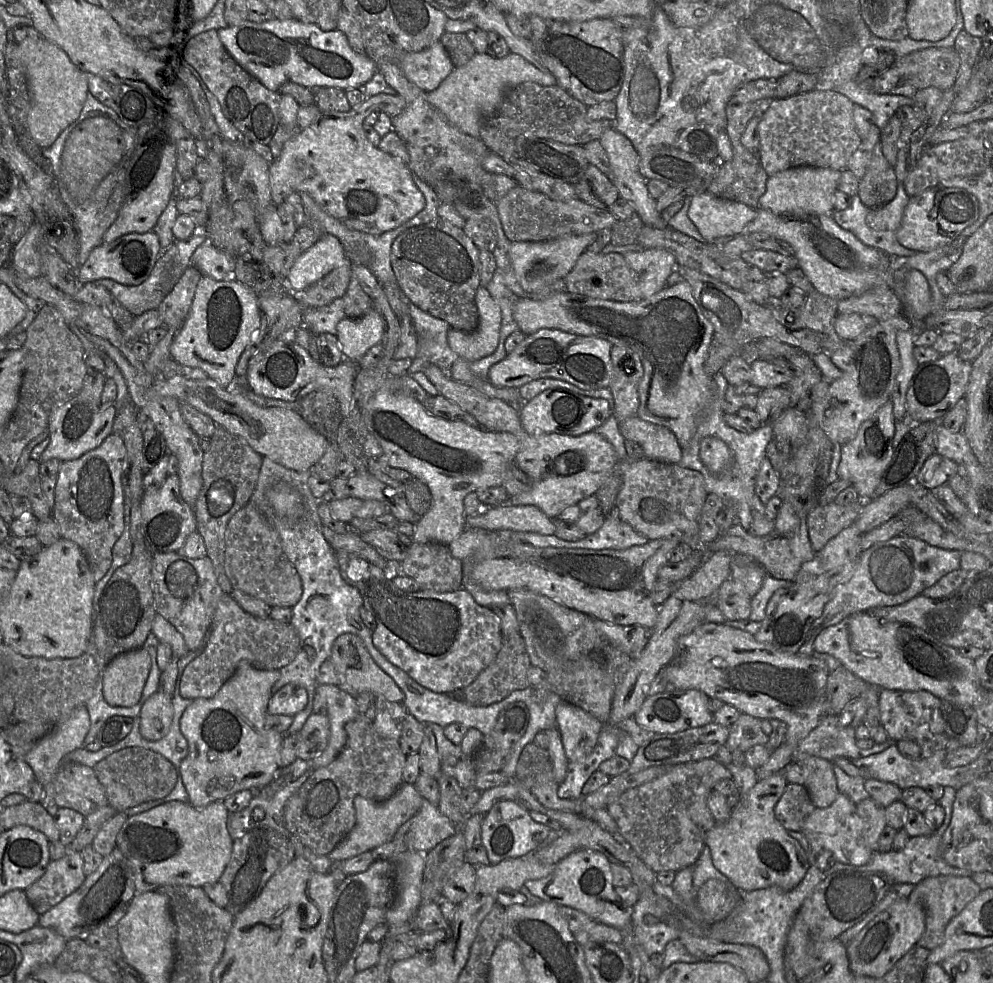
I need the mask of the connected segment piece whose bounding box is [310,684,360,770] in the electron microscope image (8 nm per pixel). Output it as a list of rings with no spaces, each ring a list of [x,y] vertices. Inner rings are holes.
[[[317,684],[317,688],[326,698],[330,736],[325,750],[310,761],[313,770],[326,767],[337,758],[347,742],[346,724],[360,715],[354,694],[345,688],[331,684]]]

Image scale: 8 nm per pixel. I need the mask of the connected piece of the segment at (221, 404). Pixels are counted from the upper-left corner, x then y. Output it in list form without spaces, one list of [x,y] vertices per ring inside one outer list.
[[[178,375],[169,380],[155,379],[152,392],[195,407],[212,418],[218,426],[241,437],[262,457],[266,456],[288,469],[310,470],[323,456],[329,443],[297,412],[281,407],[257,406],[244,395],[226,390],[211,378],[193,380]]]

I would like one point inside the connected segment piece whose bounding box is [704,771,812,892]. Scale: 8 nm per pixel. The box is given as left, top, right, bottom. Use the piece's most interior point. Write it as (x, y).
(752, 850)

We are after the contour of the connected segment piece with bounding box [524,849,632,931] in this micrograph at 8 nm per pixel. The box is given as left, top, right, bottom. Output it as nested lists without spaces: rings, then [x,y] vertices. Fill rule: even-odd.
[[[579,849],[559,861],[548,876],[527,880],[524,886],[542,901],[579,910],[593,921],[620,931],[631,930],[632,908],[627,907],[615,893],[611,862],[600,852]]]

